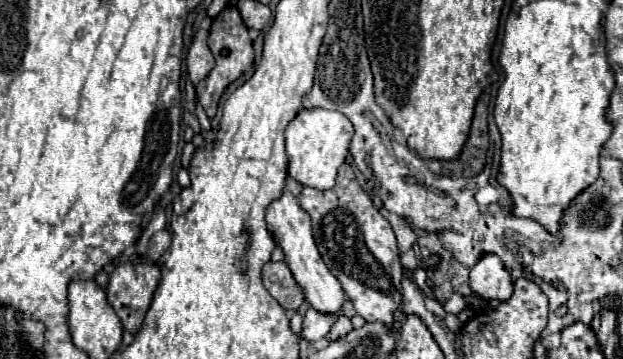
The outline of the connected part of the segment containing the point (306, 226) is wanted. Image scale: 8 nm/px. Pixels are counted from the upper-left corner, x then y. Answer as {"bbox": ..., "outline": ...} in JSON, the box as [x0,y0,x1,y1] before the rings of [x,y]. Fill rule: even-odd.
{"bbox":[266,191,344,313],"outline":[[[288,191],[282,193],[280,199],[276,199],[274,203],[270,203],[268,207],[268,213],[266,213],[266,221],[270,225],[270,231],[274,233],[276,241],[280,243],[280,247],[284,249],[284,255],[286,255],[286,263],[296,279],[296,283],[302,287],[304,295],[306,295],[306,301],[310,303],[312,309],[316,309],[318,313],[338,313],[342,303],[344,303],[344,291],[342,291],[342,285],[340,281],[328,271],[326,263],[322,261],[320,253],[318,253],[318,247],[314,243],[314,237],[312,237],[312,225],[310,225],[310,215],[300,209],[296,197]]]}

